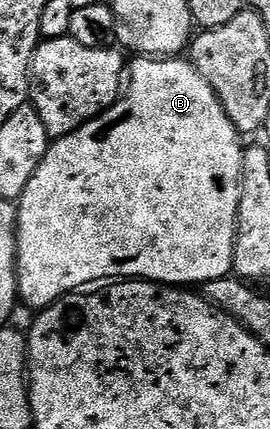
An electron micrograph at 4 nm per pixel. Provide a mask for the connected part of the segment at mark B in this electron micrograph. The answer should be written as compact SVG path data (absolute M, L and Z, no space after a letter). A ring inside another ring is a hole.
M140 57L135 61L137 63L130 67L130 82L123 88L120 98L108 110L84 123L78 130L55 140L20 195L16 212L16 289L23 306L25 303L28 307L36 307L35 309L50 307L66 295L91 288L95 279L147 281L161 285L203 285L233 274L236 214L244 160L241 132L237 131L222 109L214 89L210 89L202 73L198 73L195 65L187 58Z

